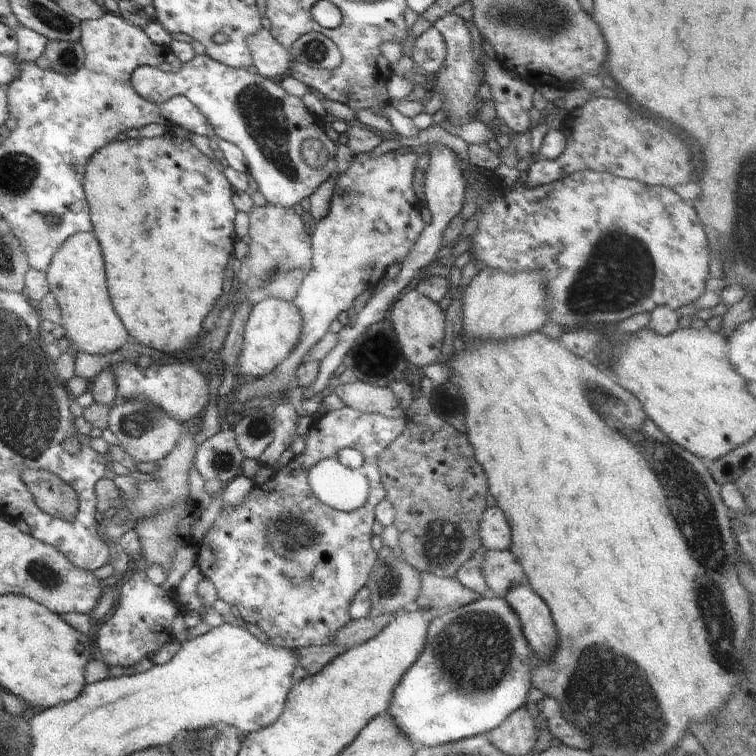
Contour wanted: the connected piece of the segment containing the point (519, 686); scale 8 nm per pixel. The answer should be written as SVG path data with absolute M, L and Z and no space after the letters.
M492 594L475 599L471 603L459 606L454 610L437 614L434 620L430 621L427 628L425 647L422 649L418 660L400 679L398 686L394 689L391 707L386 712L386 715L390 715L391 719L396 721L399 731L402 731L415 744L415 750L420 749L421 746L431 747L474 735L486 735L492 729L500 726L508 718L509 714L526 706L528 692L530 692L530 688L534 687L531 672L535 669L535 665L539 664L539 658L529 645L527 638L523 635L523 628L520 628L520 622L521 620L514 612L514 609L507 603L507 600Z

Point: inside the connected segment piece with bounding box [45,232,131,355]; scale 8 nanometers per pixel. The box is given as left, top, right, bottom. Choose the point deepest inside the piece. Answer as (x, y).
(76, 277)

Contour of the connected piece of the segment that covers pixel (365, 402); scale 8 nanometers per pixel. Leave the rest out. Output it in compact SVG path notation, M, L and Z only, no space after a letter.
M362 381L352 384L334 382L330 391L336 393L347 407L363 413L376 413L385 417L397 417L404 413L390 387L375 387Z

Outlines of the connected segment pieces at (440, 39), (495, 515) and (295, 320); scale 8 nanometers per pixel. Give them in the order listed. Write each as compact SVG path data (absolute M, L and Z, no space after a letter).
M432 25L426 32L416 38L413 45L413 62L419 64L425 70L425 75L431 79L441 67L447 53L444 37Z
M487 507L479 519L481 544L486 550L510 550L512 528L504 513L496 507Z
M267 298L252 306L243 330L243 349L239 355L236 377L244 379L251 376L252 380L268 376L277 366L288 358L301 339L303 318L299 308L293 303L282 299Z

